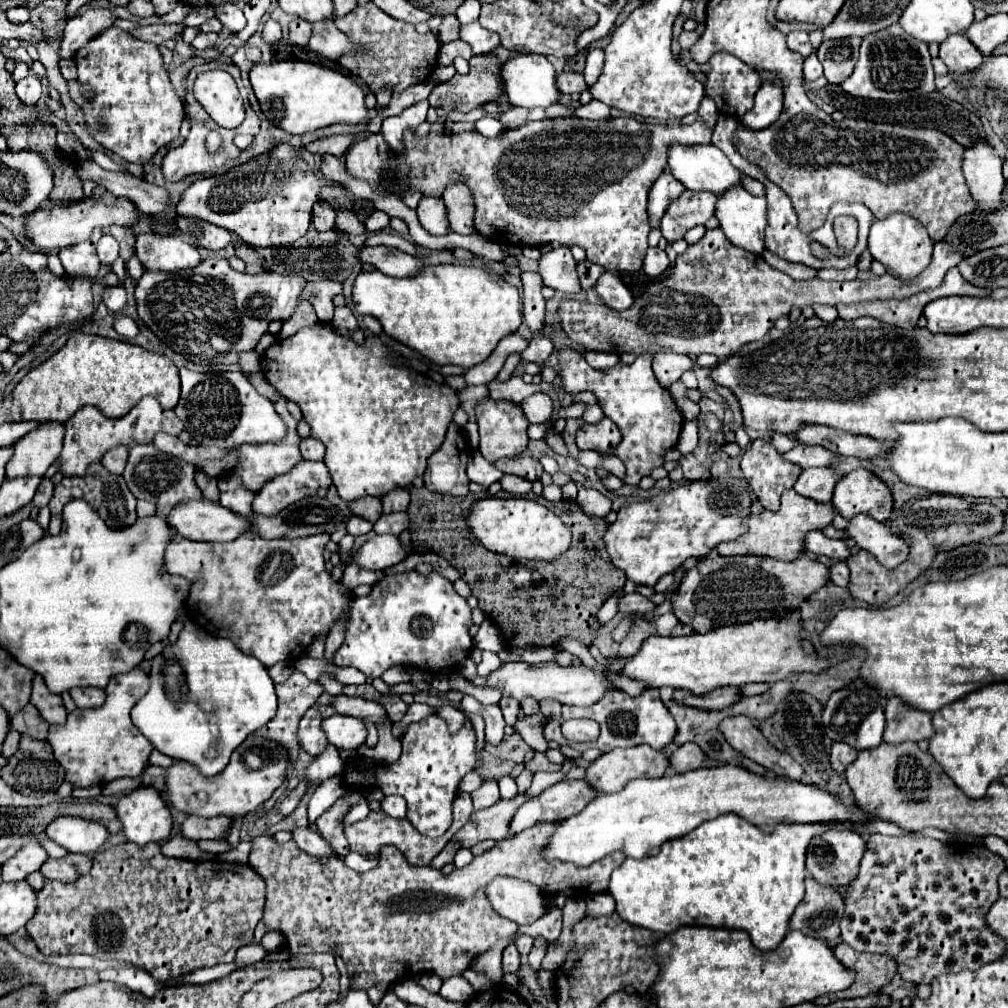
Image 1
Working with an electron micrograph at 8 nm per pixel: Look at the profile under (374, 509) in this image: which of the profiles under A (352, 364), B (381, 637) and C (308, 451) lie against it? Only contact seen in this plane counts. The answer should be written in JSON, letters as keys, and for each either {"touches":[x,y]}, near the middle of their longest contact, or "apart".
{"A":{"touches":[364,497]},"B":"apart","C":"apart"}

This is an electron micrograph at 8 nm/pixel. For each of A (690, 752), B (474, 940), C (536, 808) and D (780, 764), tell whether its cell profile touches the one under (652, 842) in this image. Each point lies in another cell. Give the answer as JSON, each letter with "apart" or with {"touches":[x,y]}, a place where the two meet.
{"A":{"touches":[692,769]},"B":{"touches":[572,863]},"C":{"touches":[577,812]},"D":{"touches":[785,777]}}

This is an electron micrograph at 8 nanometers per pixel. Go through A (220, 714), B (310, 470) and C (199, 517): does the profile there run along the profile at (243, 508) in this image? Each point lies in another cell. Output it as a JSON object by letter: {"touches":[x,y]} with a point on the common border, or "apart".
{"A":"apart","B":{"touches":[251,502]},"C":{"touches":[231,510]}}

